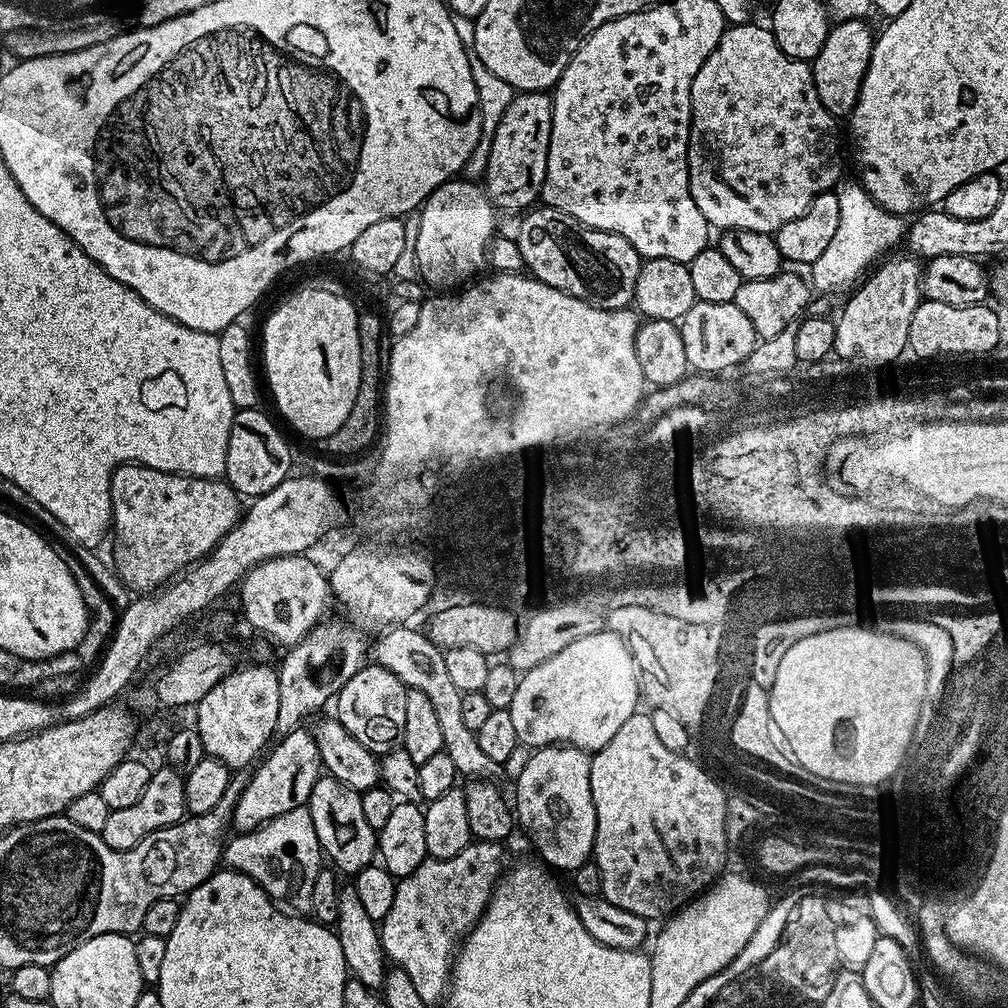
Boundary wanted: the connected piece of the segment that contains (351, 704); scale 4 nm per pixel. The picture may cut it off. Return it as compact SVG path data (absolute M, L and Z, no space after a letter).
M375 662L358 670L346 686L334 698L336 704L335 719L346 726L348 733L362 746L366 746L372 752L383 754L393 747L403 737L406 726L406 698L409 689L395 676L390 674L380 664Z

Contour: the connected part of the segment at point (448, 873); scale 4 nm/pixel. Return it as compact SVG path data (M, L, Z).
M473 839L461 852L454 854L454 858L426 859L422 866L418 866L418 870L397 879L390 914L386 914L386 918L378 924L380 945L384 948L385 957L395 967L406 972L407 977L414 982L419 997L429 1006L439 1005L443 1001L448 991L458 945L467 936L468 931L480 921L488 899L505 871L504 847L503 843L494 840Z

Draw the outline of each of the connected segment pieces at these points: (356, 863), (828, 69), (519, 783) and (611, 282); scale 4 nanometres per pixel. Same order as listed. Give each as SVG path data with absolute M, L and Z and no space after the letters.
M321 774L314 782L314 790L310 790L310 798L306 806L310 810L310 818L314 818L314 834L318 834L321 853L327 859L328 856L332 859L330 864L333 869L339 870L341 873L344 871L355 874L362 871L367 864L373 863L378 852L378 832L377 829L370 826L370 822L366 822L359 792L354 791L342 782L338 782L338 778Z
M863 19L841 20L829 27L821 52L811 61L818 98L822 98L822 106L826 106L826 110L830 110L830 114L837 118L851 117L860 93L860 83L870 62L874 32L864 23Z
M549 744L546 748L535 749L529 755L522 774L514 777L515 819L519 827L521 824L528 831L537 854L541 856L539 859L557 873L574 873L593 859L596 815L594 798L590 794L591 765L592 756L583 748L576 748L573 744Z
M536 206L523 216L524 221L514 231L514 239L525 269L537 280L595 308L618 310L635 301L634 286L642 257L626 238L606 230L594 230L557 208Z

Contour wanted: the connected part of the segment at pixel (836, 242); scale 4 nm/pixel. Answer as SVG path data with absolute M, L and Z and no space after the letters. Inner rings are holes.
M843 179L834 191L838 198L838 229L826 246L825 253L808 270L813 289L822 291L819 292L822 294L854 281L880 252L903 241L910 223L905 215L890 213L882 208L855 179Z

